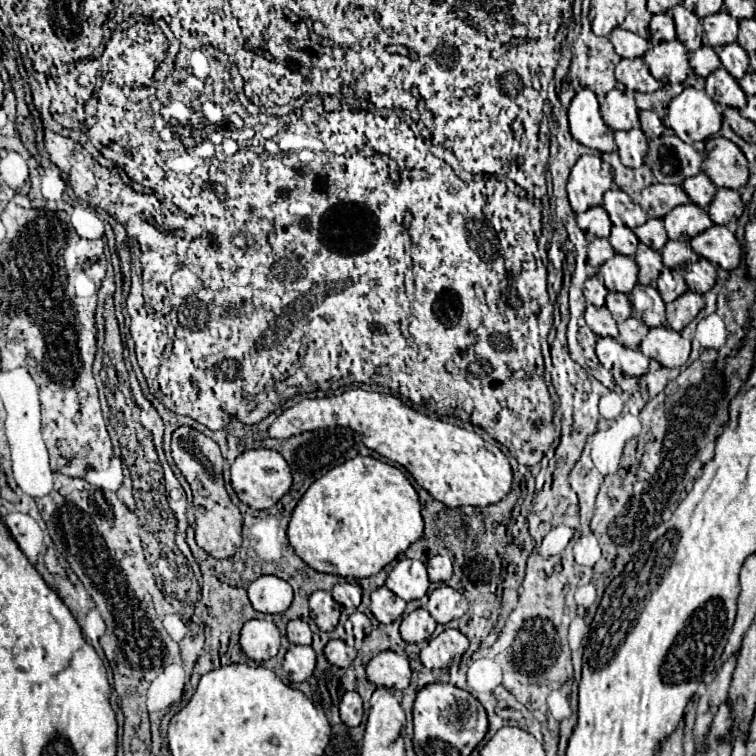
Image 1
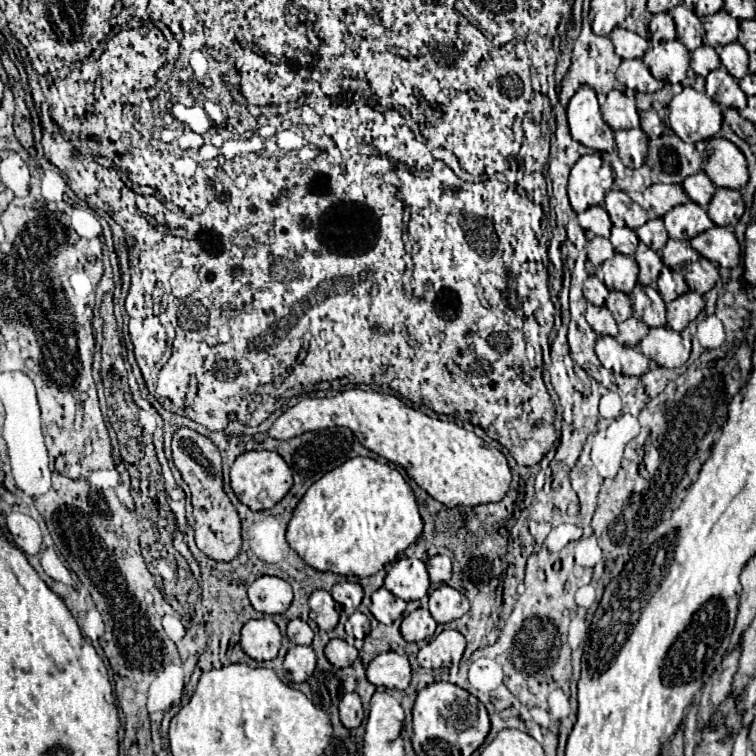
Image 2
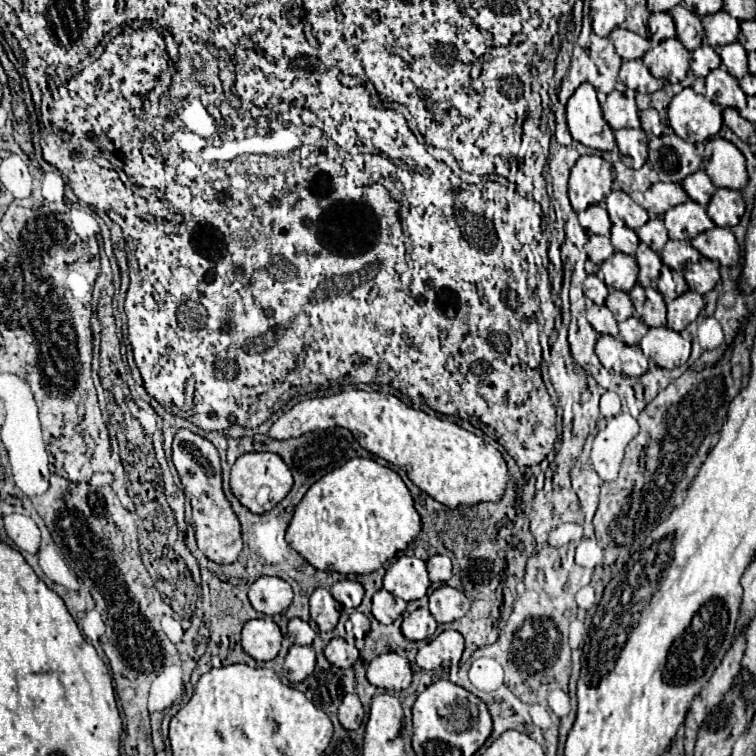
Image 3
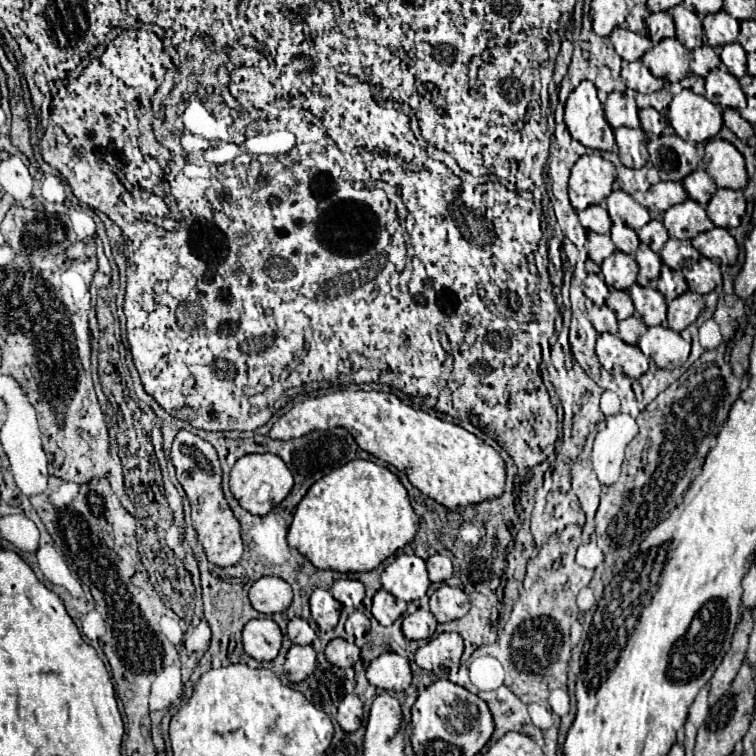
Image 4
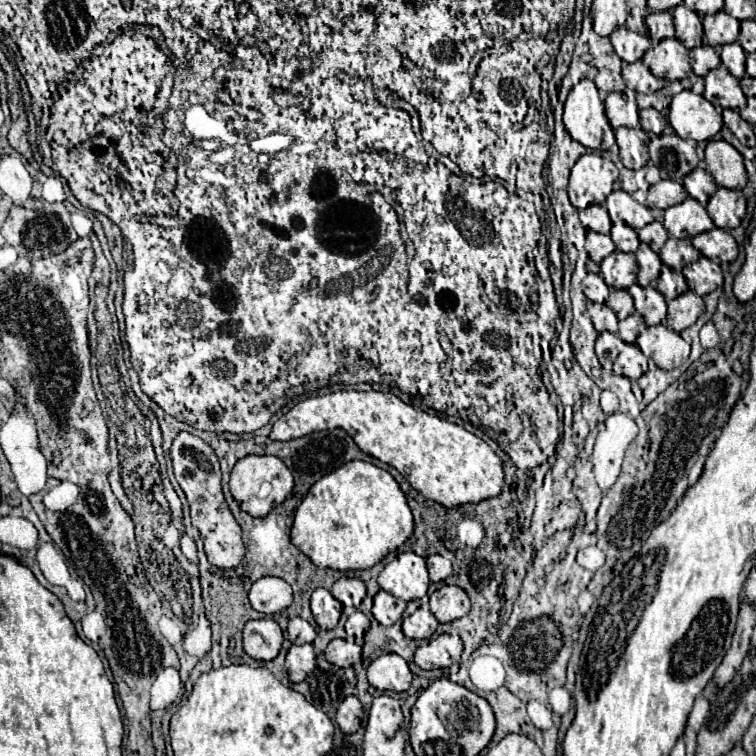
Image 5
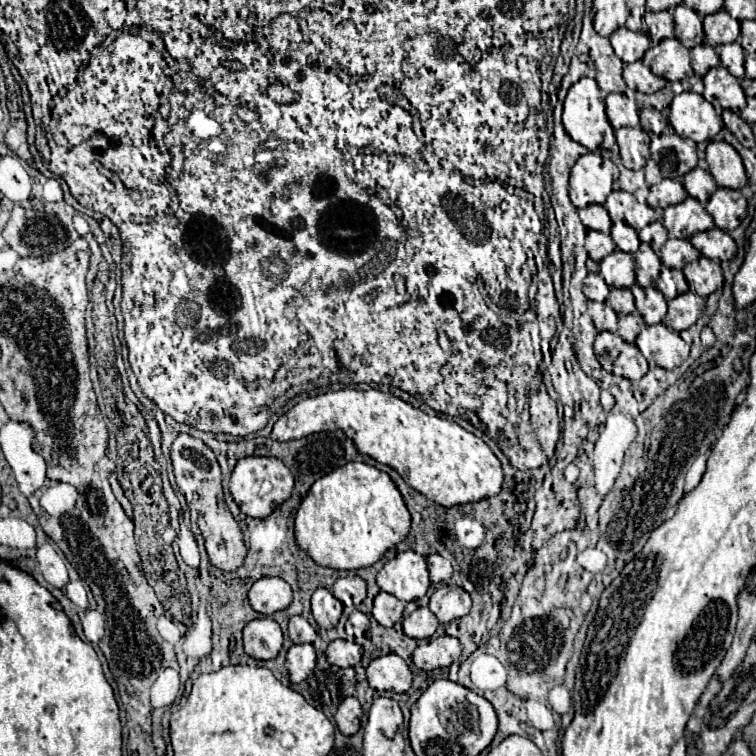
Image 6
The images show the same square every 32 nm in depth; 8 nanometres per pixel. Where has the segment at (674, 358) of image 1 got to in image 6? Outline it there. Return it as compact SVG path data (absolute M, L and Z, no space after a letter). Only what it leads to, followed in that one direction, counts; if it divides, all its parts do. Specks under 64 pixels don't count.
M664 324L646 326L636 338L636 346L648 360L666 370L680 366L690 352L690 346L680 338L680 334Z

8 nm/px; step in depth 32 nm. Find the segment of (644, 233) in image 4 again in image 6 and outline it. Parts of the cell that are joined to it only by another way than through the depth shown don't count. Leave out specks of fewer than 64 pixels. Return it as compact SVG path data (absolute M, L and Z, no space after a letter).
M652 222L652 224L648 224L646 228L642 228L642 230L638 232L638 236L640 236L642 242L650 244L652 250L654 250L656 254L660 252L660 248L664 246L664 242L668 240L668 232L666 232L666 228L664 228L660 222Z

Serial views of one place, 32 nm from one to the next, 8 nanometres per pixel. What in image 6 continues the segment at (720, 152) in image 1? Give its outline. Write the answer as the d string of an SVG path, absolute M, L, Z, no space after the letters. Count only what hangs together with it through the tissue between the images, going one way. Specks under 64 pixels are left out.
M710 142L706 148L708 170L722 188L744 188L748 182L740 154L728 142Z

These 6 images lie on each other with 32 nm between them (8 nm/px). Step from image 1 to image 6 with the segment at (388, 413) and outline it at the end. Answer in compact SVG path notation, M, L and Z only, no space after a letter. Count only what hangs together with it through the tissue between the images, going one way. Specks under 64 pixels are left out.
M344 388L306 398L278 418L270 438L286 442L336 428L344 430L362 454L394 468L406 484L440 506L452 508L466 502L480 502L482 498L496 496L502 488L500 460L482 438L456 422L430 416L390 392Z

